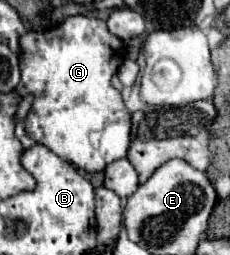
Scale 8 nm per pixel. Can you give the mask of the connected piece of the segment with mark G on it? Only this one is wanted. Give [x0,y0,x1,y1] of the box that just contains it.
[16,16,130,172]

